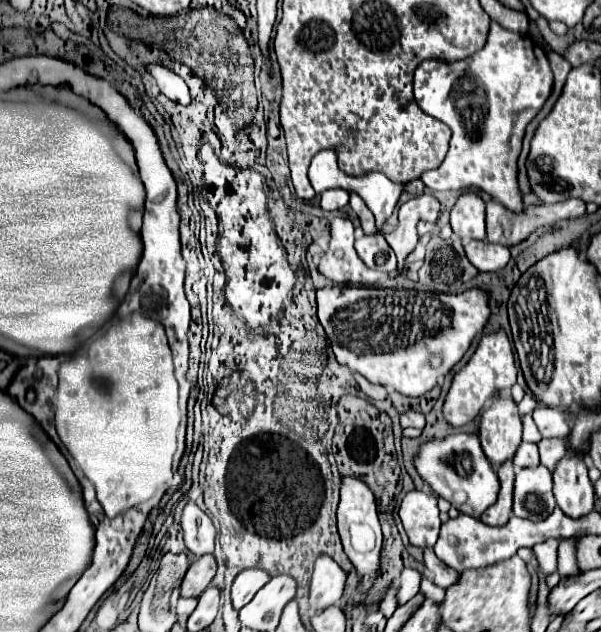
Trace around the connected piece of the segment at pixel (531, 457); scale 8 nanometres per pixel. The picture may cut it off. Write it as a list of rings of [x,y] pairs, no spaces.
[[[521,443],[517,453],[515,453],[513,463],[515,463],[517,469],[521,469],[521,467],[537,467],[539,465],[537,445],[533,445],[533,443]]]

